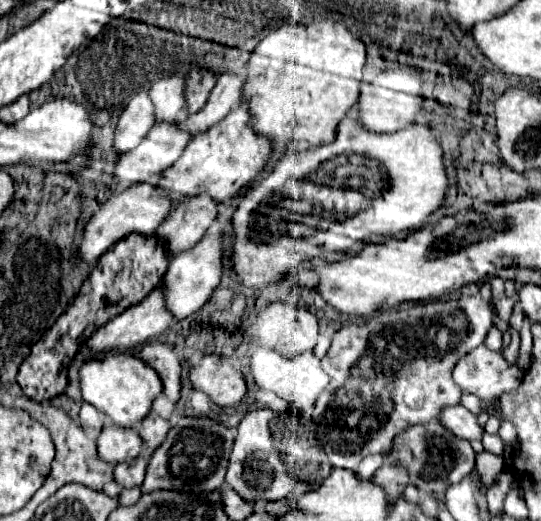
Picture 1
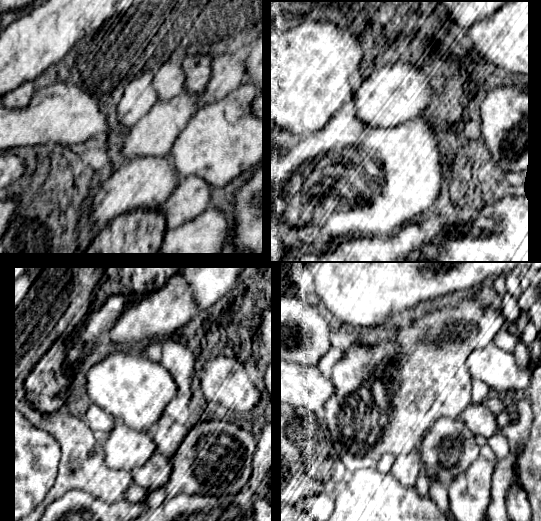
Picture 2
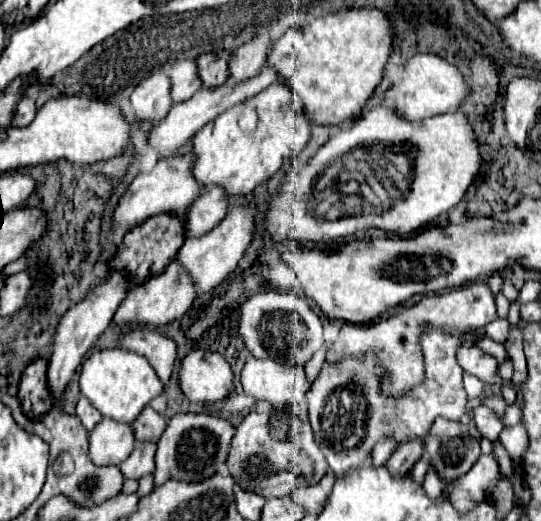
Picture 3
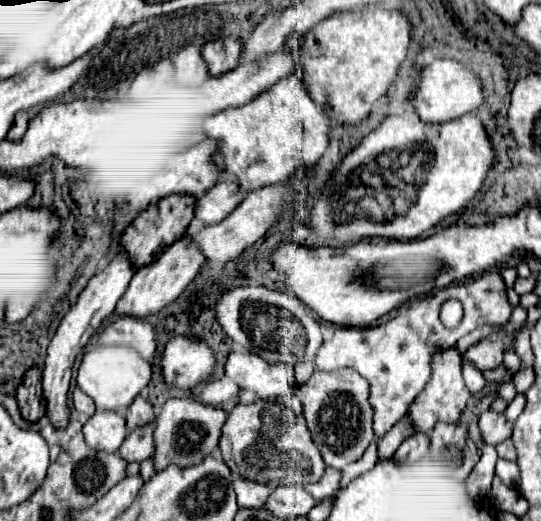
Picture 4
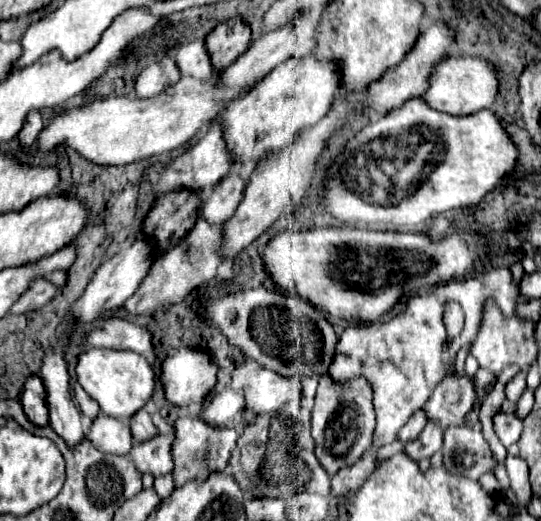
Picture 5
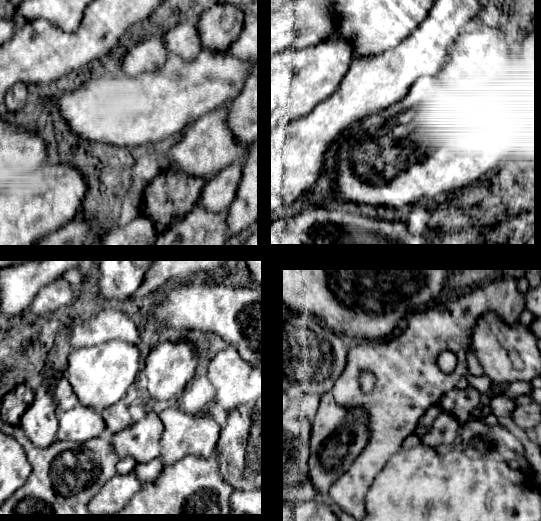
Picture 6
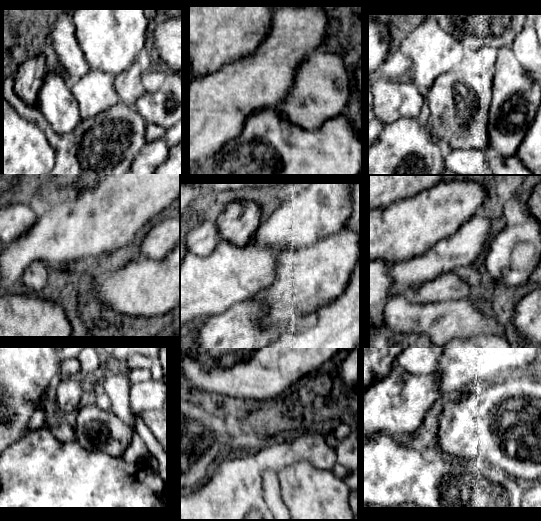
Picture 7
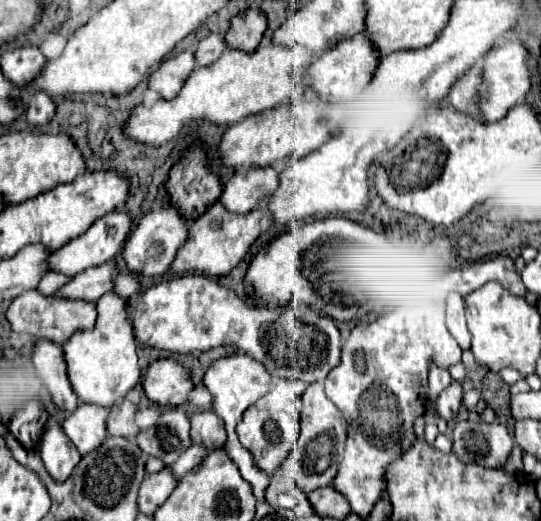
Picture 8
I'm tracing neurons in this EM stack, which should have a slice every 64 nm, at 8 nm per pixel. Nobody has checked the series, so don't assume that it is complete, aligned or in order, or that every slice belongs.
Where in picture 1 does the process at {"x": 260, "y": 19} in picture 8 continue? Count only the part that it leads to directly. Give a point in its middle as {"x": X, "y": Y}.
{"x": 198, "y": 85}

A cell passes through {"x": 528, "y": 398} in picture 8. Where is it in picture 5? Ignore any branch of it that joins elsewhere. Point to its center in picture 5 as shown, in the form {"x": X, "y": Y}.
{"x": 508, "y": 430}

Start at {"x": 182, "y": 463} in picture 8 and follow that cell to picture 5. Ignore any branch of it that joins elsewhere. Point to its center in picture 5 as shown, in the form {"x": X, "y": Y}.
{"x": 163, "y": 487}

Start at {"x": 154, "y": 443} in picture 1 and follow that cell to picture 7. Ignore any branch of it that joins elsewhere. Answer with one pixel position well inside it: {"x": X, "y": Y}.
{"x": 129, "y": 87}

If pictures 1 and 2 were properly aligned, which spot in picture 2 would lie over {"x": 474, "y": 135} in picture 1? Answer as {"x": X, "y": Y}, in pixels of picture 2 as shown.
{"x": 455, "y": 136}

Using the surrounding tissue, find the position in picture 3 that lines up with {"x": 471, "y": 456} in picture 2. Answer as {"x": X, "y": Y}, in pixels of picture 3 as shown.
{"x": 469, "y": 459}

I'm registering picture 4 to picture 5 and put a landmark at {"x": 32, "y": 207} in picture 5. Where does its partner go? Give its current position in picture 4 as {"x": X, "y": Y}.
{"x": 21, "y": 211}

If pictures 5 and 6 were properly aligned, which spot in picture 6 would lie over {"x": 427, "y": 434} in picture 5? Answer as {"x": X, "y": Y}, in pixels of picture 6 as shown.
{"x": 436, "y": 429}

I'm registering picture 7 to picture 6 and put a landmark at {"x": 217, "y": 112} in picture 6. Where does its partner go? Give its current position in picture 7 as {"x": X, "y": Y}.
{"x": 227, "y": 311}

